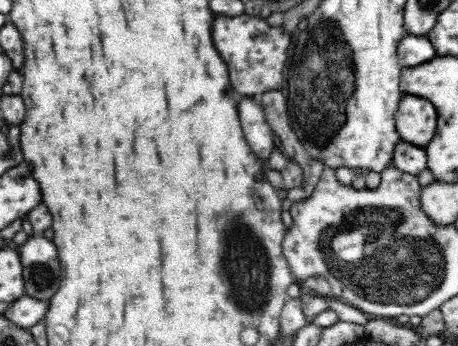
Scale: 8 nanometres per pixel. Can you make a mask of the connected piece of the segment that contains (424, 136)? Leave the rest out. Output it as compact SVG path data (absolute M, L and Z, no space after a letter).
M404 94L395 113L395 124L402 142L425 148L437 129L438 112L432 102Z

